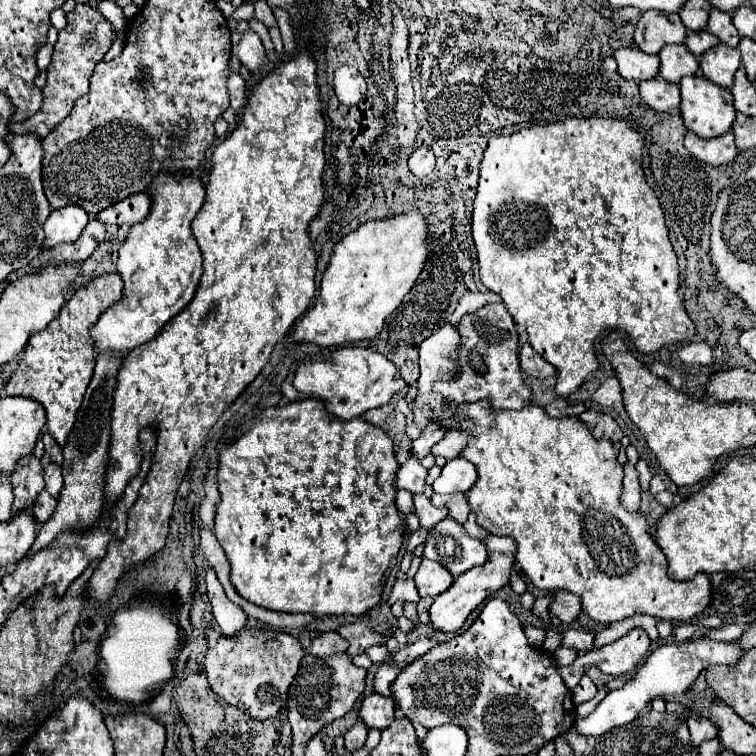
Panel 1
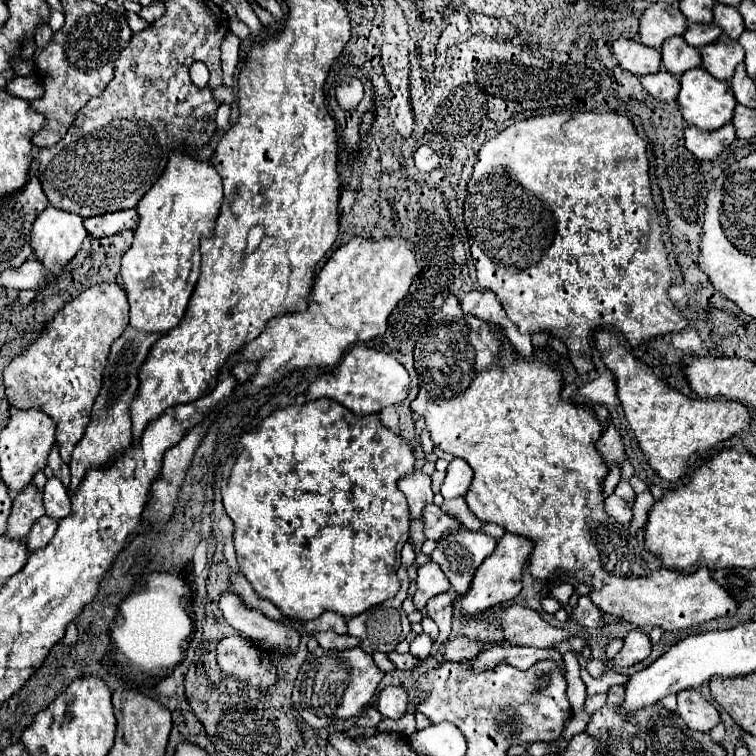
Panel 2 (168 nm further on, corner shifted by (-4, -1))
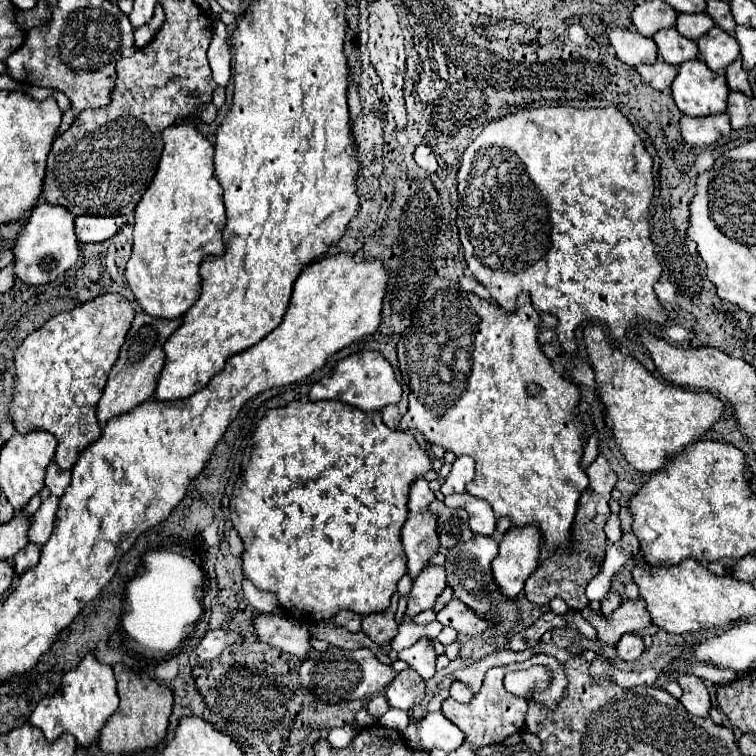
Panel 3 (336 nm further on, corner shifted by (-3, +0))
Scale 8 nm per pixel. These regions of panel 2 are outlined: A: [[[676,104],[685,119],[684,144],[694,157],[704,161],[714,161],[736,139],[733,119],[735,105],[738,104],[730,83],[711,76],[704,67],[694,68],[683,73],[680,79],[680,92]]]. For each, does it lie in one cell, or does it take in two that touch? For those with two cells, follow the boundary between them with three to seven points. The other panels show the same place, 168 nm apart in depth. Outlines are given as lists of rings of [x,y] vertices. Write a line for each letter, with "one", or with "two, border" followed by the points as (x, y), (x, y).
A: two, border (730, 122), (728, 121), (721, 127), (710, 131), (699, 129), (694, 125), (686, 125)

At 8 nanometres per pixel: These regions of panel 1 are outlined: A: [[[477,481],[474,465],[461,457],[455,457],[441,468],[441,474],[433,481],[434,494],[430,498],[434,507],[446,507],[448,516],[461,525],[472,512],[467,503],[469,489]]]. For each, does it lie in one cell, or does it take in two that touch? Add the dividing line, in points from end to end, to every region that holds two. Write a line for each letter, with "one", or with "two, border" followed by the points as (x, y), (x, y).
A: two, border (434, 493), (445, 494), (458, 490), (465, 494)

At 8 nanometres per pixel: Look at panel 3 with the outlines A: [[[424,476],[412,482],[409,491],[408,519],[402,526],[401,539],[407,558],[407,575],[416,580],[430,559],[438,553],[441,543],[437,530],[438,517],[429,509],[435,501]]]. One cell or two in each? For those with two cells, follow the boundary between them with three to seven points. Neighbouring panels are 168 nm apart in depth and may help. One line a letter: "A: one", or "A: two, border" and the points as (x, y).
A: one

